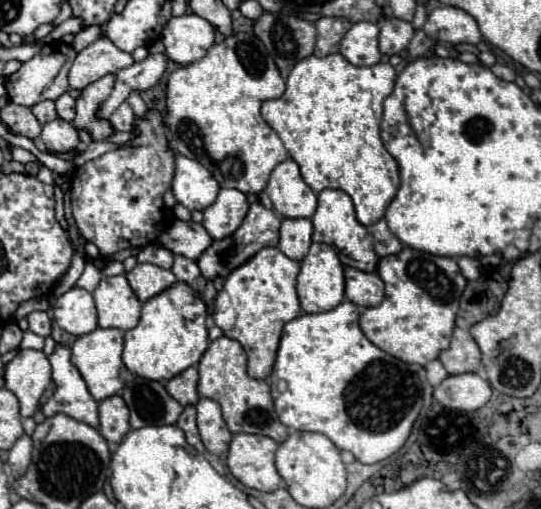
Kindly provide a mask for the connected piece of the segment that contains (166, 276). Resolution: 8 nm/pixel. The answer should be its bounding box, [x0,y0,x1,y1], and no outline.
[125,263,177,301]

